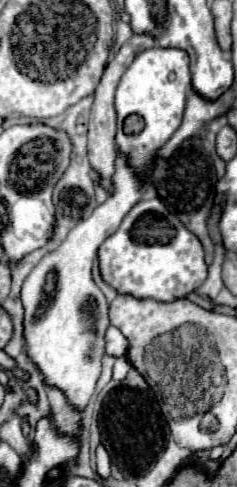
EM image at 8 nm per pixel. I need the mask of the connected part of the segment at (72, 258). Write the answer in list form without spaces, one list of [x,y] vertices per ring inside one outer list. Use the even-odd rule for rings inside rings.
[[[122,152],[116,154],[114,166],[114,192],[104,204],[98,204],[86,220],[72,228],[56,250],[48,252],[40,260],[22,286],[24,336],[28,354],[34,364],[40,366],[42,374],[46,376],[46,384],[64,390],[68,400],[80,410],[94,394],[94,386],[102,370],[100,360],[104,356],[104,334],[108,322],[106,298],[92,278],[92,264],[98,256],[100,244],[118,230],[122,218],[136,202],[140,202],[142,194],[154,182],[152,176],[134,176],[134,168],[126,164],[126,156],[122,156]],[[142,180],[146,180],[146,184],[142,184]]]

